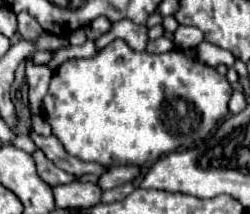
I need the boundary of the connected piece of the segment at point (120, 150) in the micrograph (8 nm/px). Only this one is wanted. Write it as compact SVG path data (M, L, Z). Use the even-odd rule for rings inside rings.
M115 39L93 57L65 61L53 71L49 91L43 99L43 117L65 151L81 161L95 161L111 167L143 165L179 147L193 147L211 137L217 123L229 111L229 97L231 85L227 77L219 75L213 67L197 63L189 53L173 49L169 53L151 55L147 51L133 51L123 39Z

